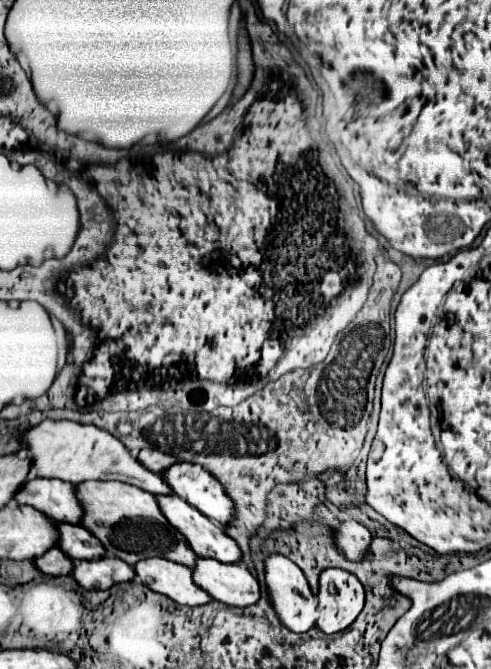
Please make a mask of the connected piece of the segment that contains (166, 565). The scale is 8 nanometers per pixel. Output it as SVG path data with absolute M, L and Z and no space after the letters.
M149 557L133 567L137 579L151 591L163 593L181 605L203 605L211 597L191 579L191 569L163 557Z

